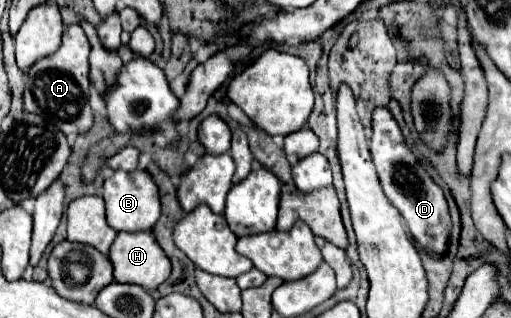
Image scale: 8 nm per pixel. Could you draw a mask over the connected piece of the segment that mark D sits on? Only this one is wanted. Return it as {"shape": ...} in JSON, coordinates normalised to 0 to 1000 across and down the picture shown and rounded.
{"shape":[[[738,340],[730,352],[730,421],[726,421],[726,491],[738,522],[742,572],[750,585],[761,635],[785,667],[804,742],[816,755],[816,774],[840,799],[871,799],[879,742],[883,742],[883,679],[875,654],[875,629],[867,616],[863,585],[851,579],[840,547],[820,528],[816,497],[796,465],[785,403],[769,377],[757,340]]]}

